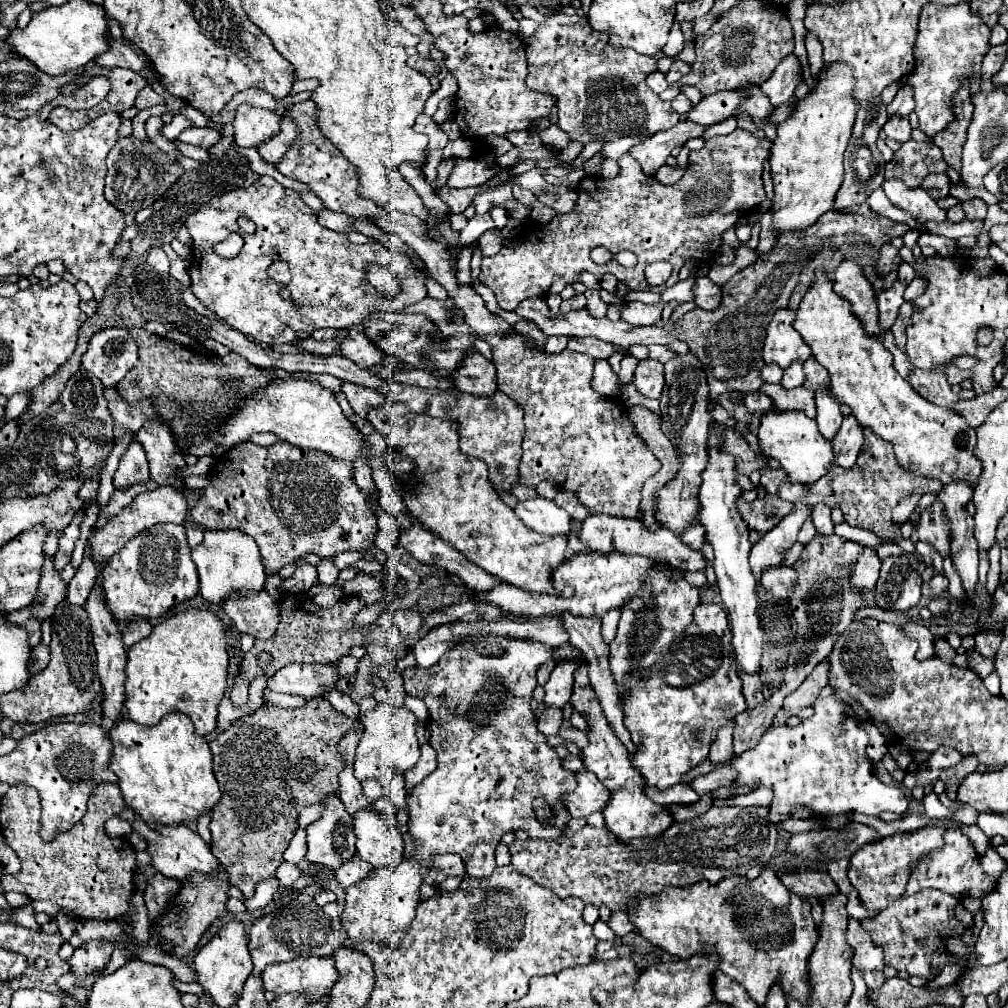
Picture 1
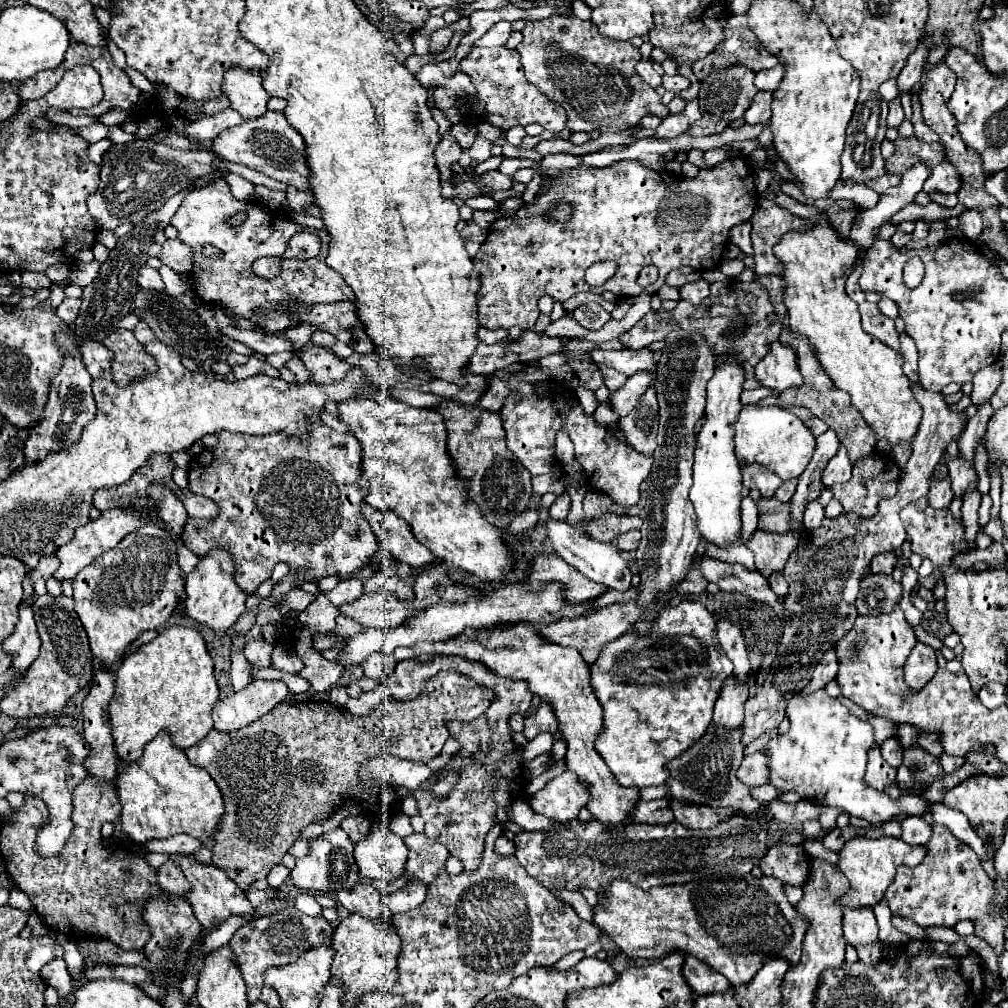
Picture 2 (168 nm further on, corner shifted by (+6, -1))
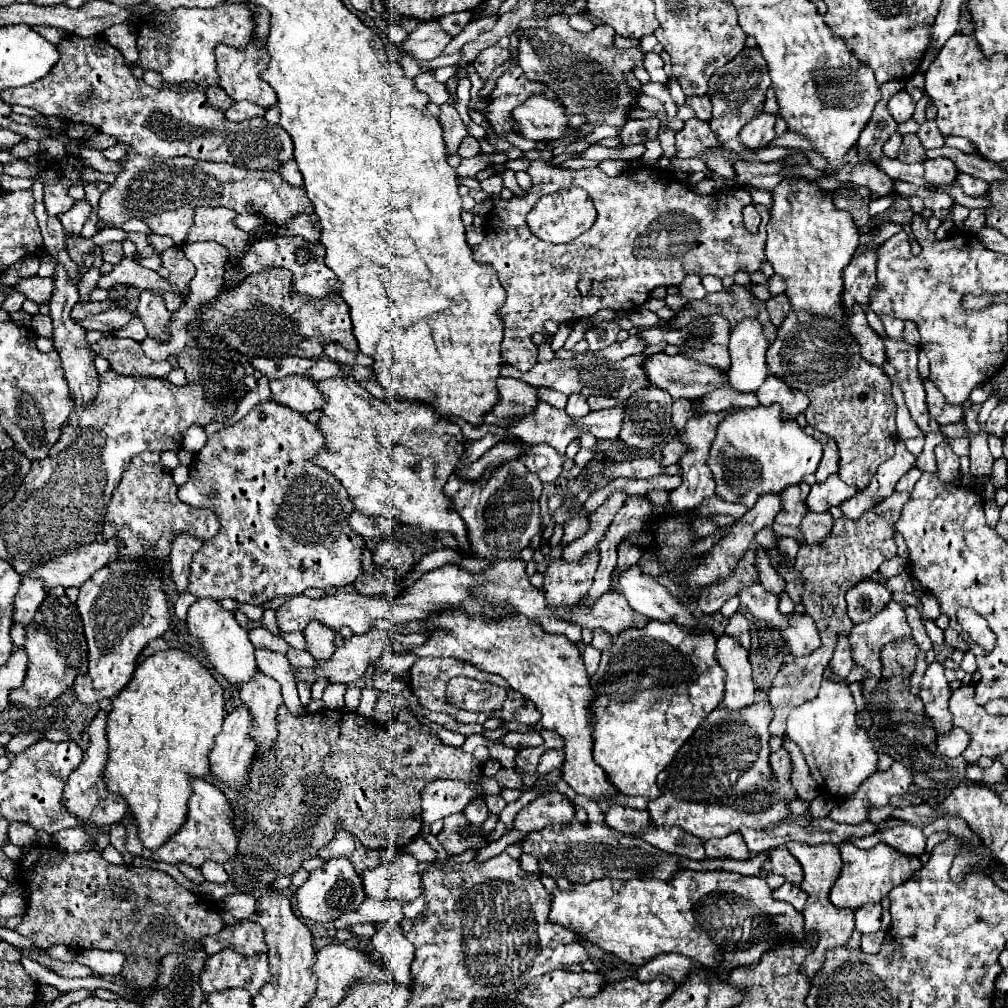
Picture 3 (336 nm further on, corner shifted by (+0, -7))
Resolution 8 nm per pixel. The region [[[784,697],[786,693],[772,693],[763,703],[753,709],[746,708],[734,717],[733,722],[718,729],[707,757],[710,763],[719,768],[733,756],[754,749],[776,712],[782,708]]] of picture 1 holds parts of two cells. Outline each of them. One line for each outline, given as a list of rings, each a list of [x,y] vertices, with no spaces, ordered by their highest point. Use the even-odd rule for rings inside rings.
[[[772,693],[769,699],[765,699],[753,709],[746,708],[742,713],[734,717],[733,723],[733,751],[734,756],[754,749],[760,741],[762,734],[768,730],[772,718],[782,708],[786,693]]]
[[[734,723],[722,726],[710,746],[708,759],[715,768],[719,768],[725,761],[733,759],[733,728]]]

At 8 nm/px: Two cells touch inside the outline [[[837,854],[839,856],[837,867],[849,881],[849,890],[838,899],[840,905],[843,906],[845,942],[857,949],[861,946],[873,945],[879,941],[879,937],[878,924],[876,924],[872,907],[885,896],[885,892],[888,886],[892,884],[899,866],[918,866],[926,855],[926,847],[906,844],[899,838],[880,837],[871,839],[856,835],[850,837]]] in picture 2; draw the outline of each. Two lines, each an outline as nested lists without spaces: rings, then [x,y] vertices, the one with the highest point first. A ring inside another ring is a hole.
[[[856,835],[850,837],[837,854],[839,856],[837,867],[849,881],[849,890],[838,899],[838,902],[843,907],[861,908],[864,906],[873,907],[880,902],[885,896],[888,886],[892,884],[899,866],[918,866],[926,855],[926,847],[906,844],[899,838],[871,839]]]
[[[843,907],[843,933],[847,945],[873,945],[879,941],[878,924],[872,907]]]

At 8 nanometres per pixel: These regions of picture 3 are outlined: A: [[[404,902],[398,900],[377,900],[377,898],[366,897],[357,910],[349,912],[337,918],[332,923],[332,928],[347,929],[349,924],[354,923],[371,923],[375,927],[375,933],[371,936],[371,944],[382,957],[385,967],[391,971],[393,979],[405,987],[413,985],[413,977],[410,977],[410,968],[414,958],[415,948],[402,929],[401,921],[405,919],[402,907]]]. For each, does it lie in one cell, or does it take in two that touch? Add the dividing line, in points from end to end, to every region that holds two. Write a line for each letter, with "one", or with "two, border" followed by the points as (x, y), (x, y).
A: two, border (400, 923), (375, 921), (372, 924)

